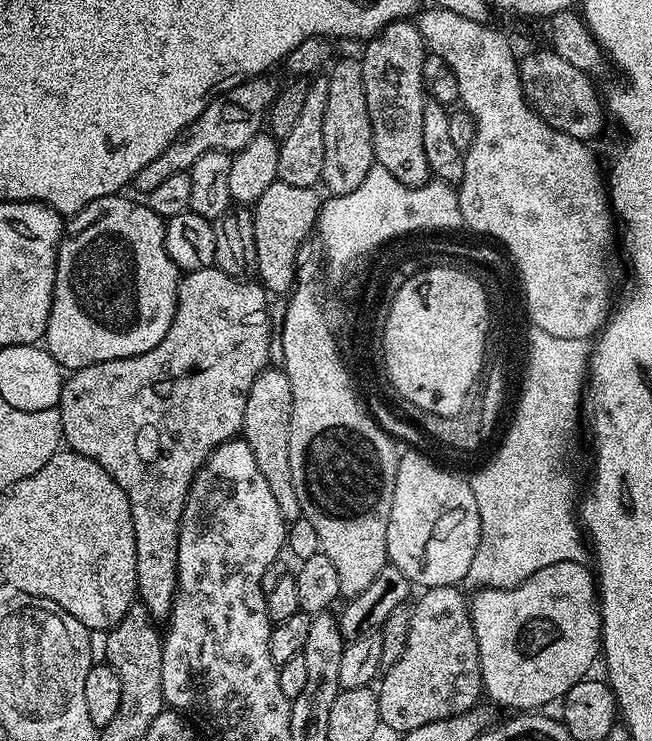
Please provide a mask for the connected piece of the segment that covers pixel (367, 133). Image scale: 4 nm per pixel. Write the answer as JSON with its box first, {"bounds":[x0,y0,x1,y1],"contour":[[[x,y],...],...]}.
{"bounds":[320,55,376,196],"contour":[[[355,55],[353,57],[344,56],[340,61],[339,60],[340,57],[327,69],[326,72],[330,90],[326,93],[326,118],[322,122],[322,174],[320,175],[323,187],[328,187],[329,189],[327,191],[334,196],[350,194],[350,190],[355,190],[355,188],[366,178],[366,174],[370,174],[370,170],[376,159],[374,146],[372,145],[372,131],[370,130],[370,110],[366,110],[366,86],[362,86],[362,66]]]}

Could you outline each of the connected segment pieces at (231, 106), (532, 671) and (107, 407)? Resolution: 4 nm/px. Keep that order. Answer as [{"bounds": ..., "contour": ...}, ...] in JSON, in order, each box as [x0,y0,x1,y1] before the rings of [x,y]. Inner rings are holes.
[{"bounds":[131,75,278,194],"contour":[[[267,75],[258,76],[213,96],[206,106],[206,110],[202,110],[202,114],[198,114],[198,118],[194,118],[194,122],[190,122],[190,126],[186,126],[186,130],[182,130],[178,134],[178,138],[174,138],[174,142],[170,142],[170,146],[166,146],[166,150],[162,150],[162,154],[158,154],[158,158],[154,158],[154,162],[150,162],[147,166],[142,166],[142,170],[138,170],[131,187],[137,188],[140,194],[147,194],[150,190],[155,190],[165,178],[191,170],[194,162],[198,162],[198,158],[202,158],[202,154],[240,152],[242,146],[246,146],[246,142],[250,142],[250,138],[261,135],[266,124],[268,110],[276,101],[278,84],[268,79]]]},{"bounds":[470,562,602,714],"contour":[[[554,562],[518,586],[482,588],[475,595],[470,611],[478,638],[480,683],[493,705],[516,708],[512,710],[520,714],[544,710],[591,673],[602,645],[598,585],[587,563]]]},{"bounds":[60,267,274,621],"contour":[[[218,267],[203,268],[187,273],[181,279],[176,291],[176,313],[172,319],[170,330],[166,330],[166,338],[154,346],[154,350],[146,350],[146,354],[138,354],[130,358],[118,358],[110,362],[98,362],[94,366],[77,368],[64,381],[64,388],[60,392],[60,417],[64,431],[64,444],[69,449],[83,456],[89,456],[126,494],[132,507],[134,518],[134,542],[136,543],[136,591],[139,603],[150,610],[150,614],[157,620],[163,621],[172,612],[172,603],[176,597],[176,583],[178,582],[178,534],[180,533],[180,519],[182,510],[186,506],[188,491],[198,470],[210,458],[210,454],[227,440],[235,440],[243,433],[246,418],[246,398],[250,394],[250,386],[258,374],[262,374],[269,367],[268,355],[274,352],[274,320],[268,317],[269,293],[259,283],[248,278],[237,278],[226,274]]]}]

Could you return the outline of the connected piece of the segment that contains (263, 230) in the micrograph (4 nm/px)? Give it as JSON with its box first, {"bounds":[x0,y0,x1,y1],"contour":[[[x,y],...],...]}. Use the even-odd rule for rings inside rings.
{"bounds":[252,179,322,293],"contour":[[[277,179],[267,188],[266,194],[258,198],[258,202],[252,208],[256,251],[255,275],[269,293],[291,293],[297,283],[298,254],[302,246],[309,243],[311,236],[308,235],[313,235],[316,220],[320,217],[322,196],[318,193],[316,188],[290,186]]]}

